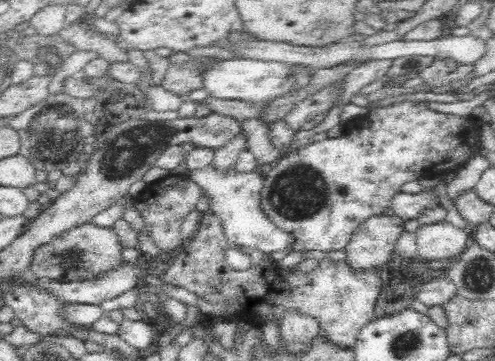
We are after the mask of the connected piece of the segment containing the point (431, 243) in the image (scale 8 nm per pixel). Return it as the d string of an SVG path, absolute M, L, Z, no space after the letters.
M446 220L429 225L420 225L416 231L417 258L427 262L444 260L445 258L452 261L465 251L471 241L471 235L467 234L466 230L456 228Z

